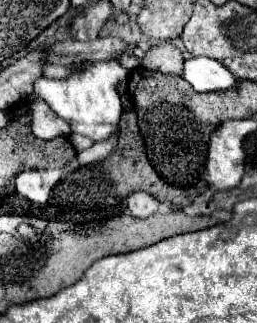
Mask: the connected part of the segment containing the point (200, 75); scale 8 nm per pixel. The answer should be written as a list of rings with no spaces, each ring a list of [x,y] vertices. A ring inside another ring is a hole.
[[[206,57],[184,61],[184,79],[196,91],[224,91],[238,85],[238,77],[234,77],[234,73],[230,73],[220,61]]]

